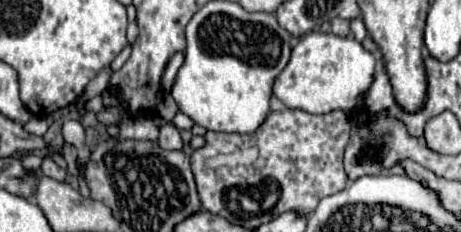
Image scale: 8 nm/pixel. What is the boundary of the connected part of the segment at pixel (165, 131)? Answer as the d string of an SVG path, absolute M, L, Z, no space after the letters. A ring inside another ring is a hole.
M166 123L160 127L160 137L158 137L158 145L162 145L162 149L176 149L182 151L182 139L180 139L180 131L172 125Z

